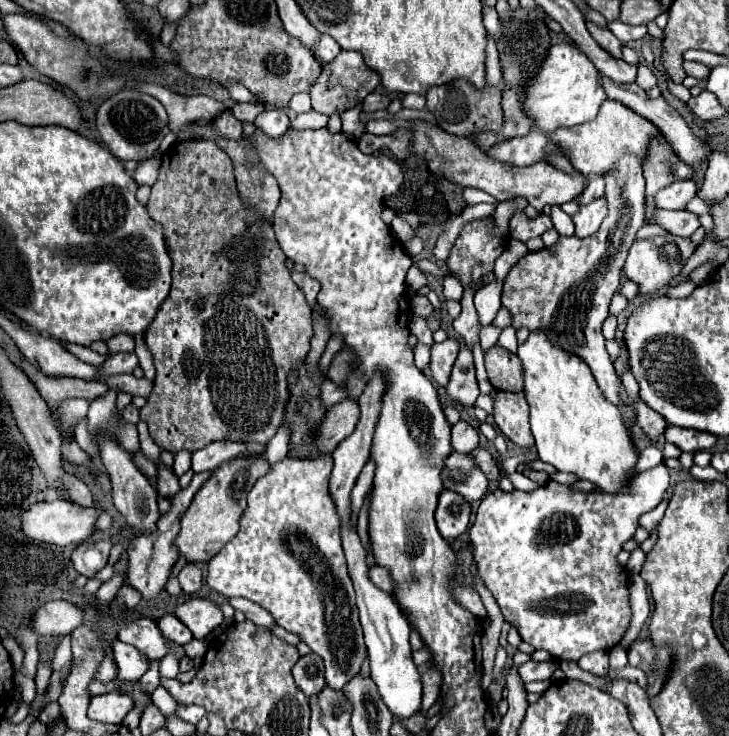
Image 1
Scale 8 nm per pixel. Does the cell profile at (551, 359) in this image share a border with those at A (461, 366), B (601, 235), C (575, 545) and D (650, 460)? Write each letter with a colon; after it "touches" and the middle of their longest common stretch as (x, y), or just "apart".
A: apart
B: touches (579, 358)
C: touches (617, 492)
D: touches (636, 462)

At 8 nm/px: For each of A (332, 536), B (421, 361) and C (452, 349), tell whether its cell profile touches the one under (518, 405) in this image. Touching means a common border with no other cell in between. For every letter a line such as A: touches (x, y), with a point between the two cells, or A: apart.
A: apart
B: apart
C: apart

